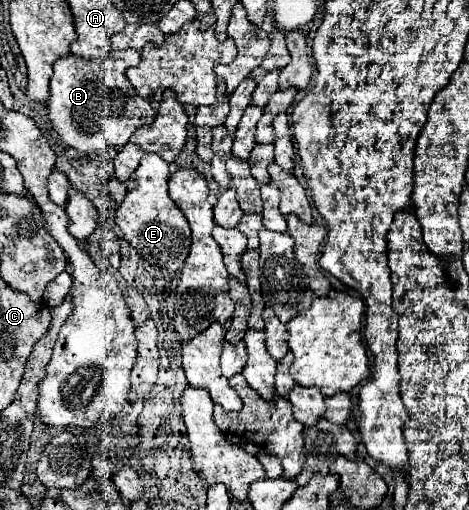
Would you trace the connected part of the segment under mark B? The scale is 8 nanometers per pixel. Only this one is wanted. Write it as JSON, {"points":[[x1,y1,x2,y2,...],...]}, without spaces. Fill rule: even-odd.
{"points":[[113,50,111,58,107,62,87,62,83,58,77,56,69,56,69,58,61,58,53,64,53,70,57,74,53,74,51,78,51,98,47,104,49,110,49,120,55,128,55,132,59,134,59,138,79,150,79,152,107,152,113,148,121,148,127,144,127,140,131,138,131,134,135,132,135,128,143,126,143,124,151,124,155,120,155,110,151,108,151,104,147,100,143,100,141,96,137,96,137,92,133,90,133,86,129,84,125,70,131,66,137,66,141,60,141,54,135,50]]}

